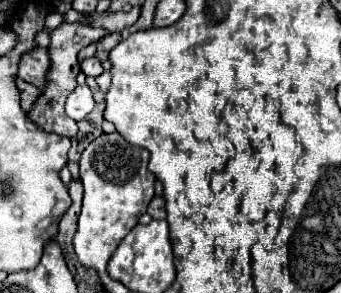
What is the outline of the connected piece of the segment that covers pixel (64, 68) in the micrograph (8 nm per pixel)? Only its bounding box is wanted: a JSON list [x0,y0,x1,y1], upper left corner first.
[28,22,106,138]

